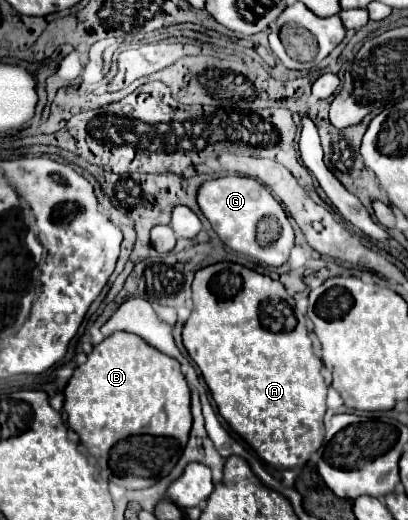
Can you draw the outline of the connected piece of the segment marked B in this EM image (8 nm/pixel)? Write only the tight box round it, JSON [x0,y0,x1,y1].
[65,332,191,490]

